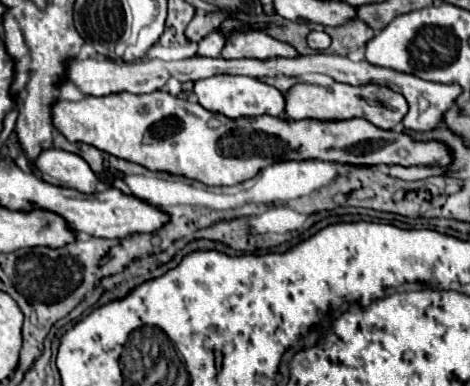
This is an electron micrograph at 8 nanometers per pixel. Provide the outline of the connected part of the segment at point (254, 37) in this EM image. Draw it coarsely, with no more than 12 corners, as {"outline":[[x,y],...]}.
{"outline":[[263,31],[231,35],[223,59],[299,57],[293,45]]}

